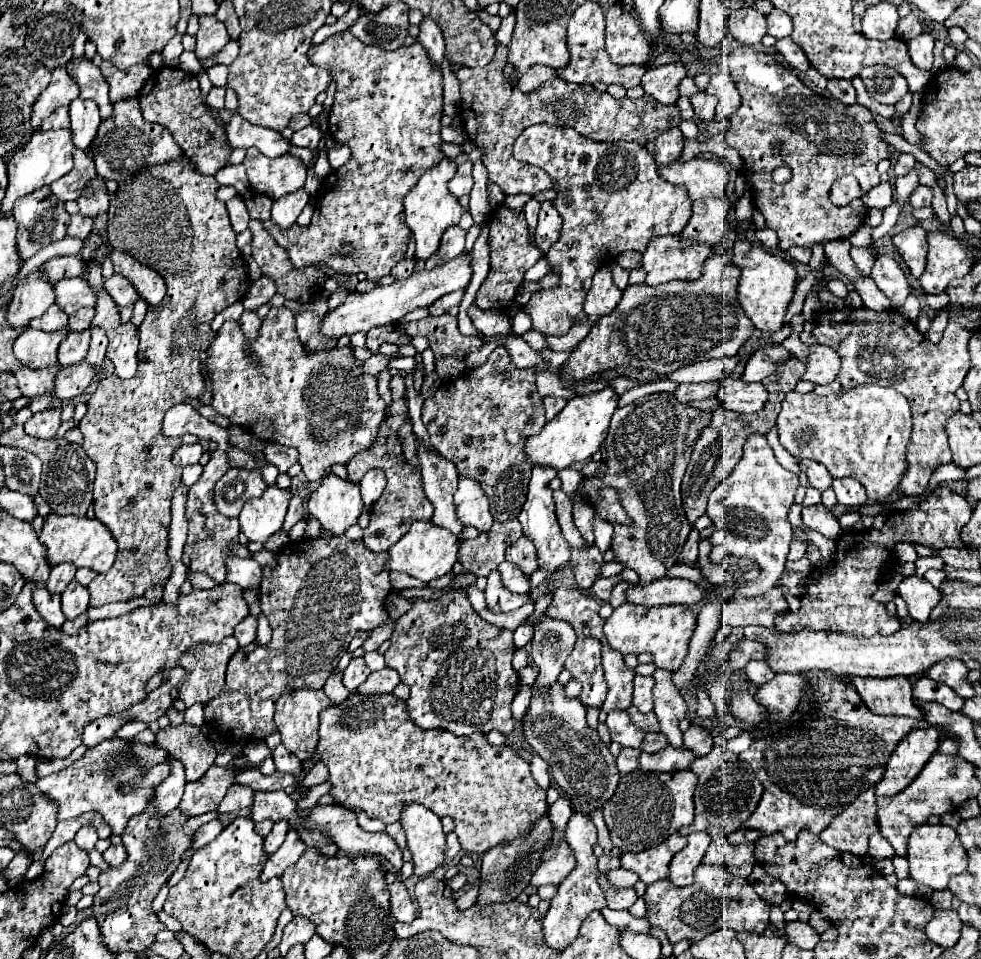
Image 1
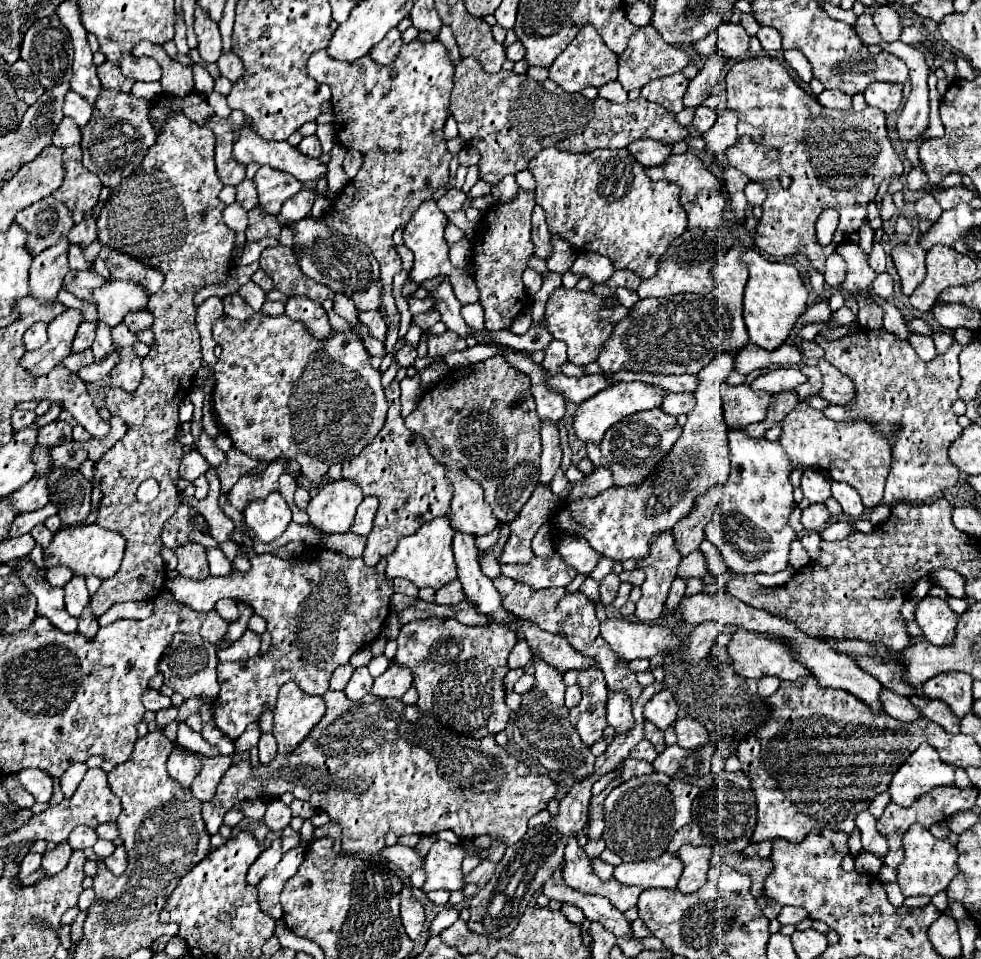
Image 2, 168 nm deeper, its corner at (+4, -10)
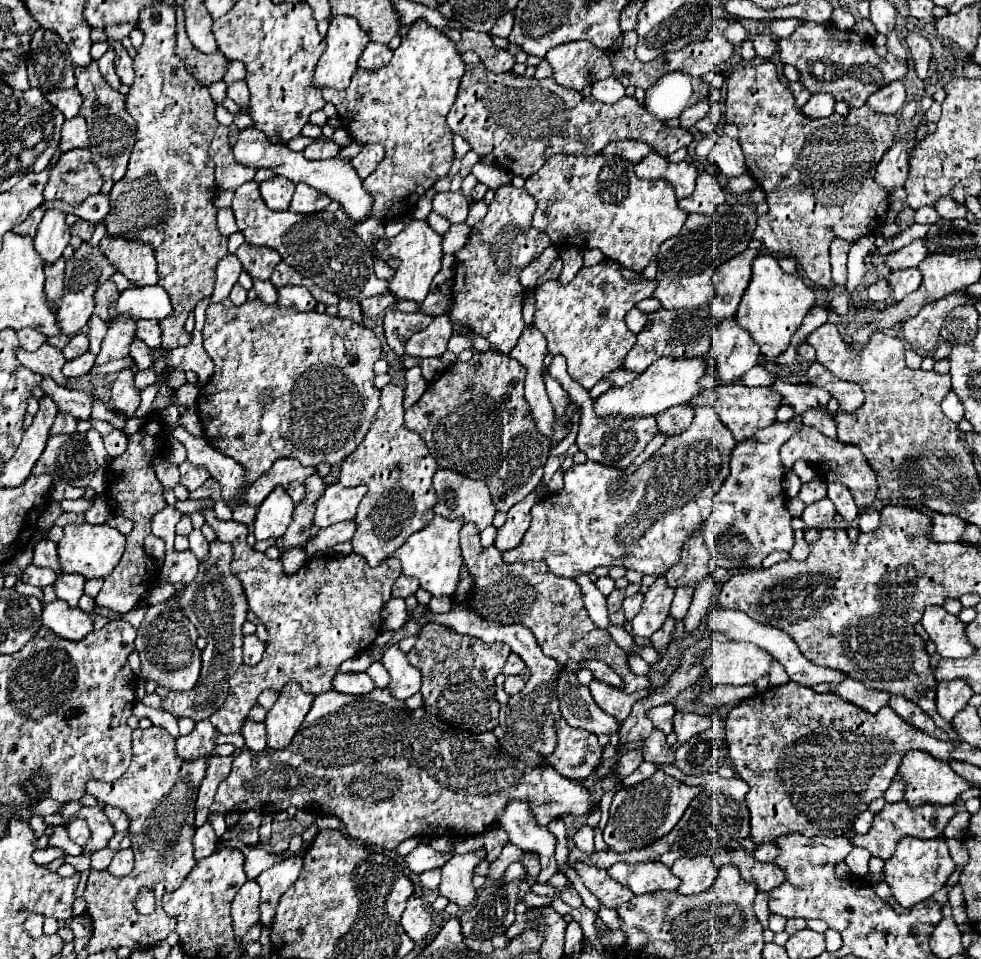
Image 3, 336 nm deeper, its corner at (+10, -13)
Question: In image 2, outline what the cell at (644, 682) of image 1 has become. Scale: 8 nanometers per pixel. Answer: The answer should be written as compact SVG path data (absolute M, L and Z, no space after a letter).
M662 690L652 696L652 700L644 706L644 716L648 722L656 724L660 730L670 728L676 722L678 704L670 690Z

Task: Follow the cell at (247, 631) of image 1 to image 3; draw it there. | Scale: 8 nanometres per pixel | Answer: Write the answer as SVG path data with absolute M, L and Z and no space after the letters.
M246 635L242 645L242 659L246 665L256 665L262 659L264 643L256 635Z

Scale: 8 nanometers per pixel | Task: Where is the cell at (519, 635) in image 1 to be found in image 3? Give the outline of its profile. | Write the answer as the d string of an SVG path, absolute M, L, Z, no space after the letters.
M510 653L508 655L508 659L506 659L506 665L504 665L504 675L520 675L522 671L524 671L524 663L522 663L522 659L518 657L518 655L514 655L514 653Z

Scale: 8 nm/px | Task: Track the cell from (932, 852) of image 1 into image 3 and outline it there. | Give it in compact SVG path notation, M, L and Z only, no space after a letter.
M904 837L898 843L896 853L884 865L884 879L890 885L892 895L902 907L914 907L916 903L930 899L938 889L942 889L948 877L954 873L954 869L956 869L956 863L950 859L950 853L944 841Z

